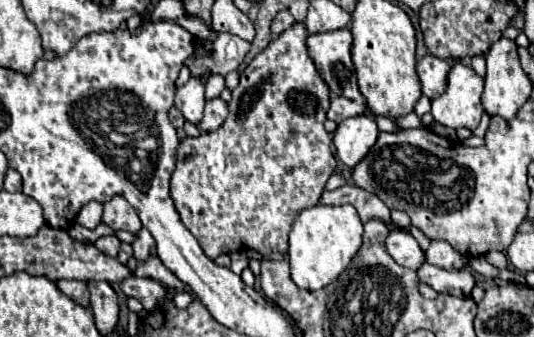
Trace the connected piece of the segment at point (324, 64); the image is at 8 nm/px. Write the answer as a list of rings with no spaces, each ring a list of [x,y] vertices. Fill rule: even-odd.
[[[336,29],[326,33],[312,33],[306,39],[308,55],[312,57],[320,77],[330,87],[332,95],[348,99],[364,99],[358,91],[354,63],[350,57],[352,35],[350,29]],[[332,65],[332,69],[330,69]]]

